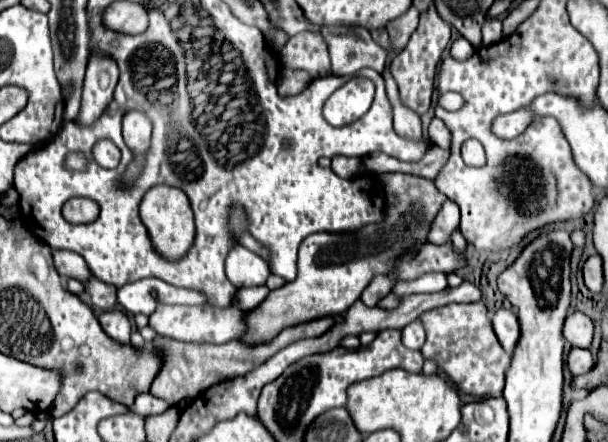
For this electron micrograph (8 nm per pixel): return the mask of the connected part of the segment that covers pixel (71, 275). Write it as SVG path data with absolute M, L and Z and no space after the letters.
M52 251L54 255L54 267L56 271L66 279L78 279L80 283L88 283L92 277L92 271L88 269L86 261L78 253L70 251Z

